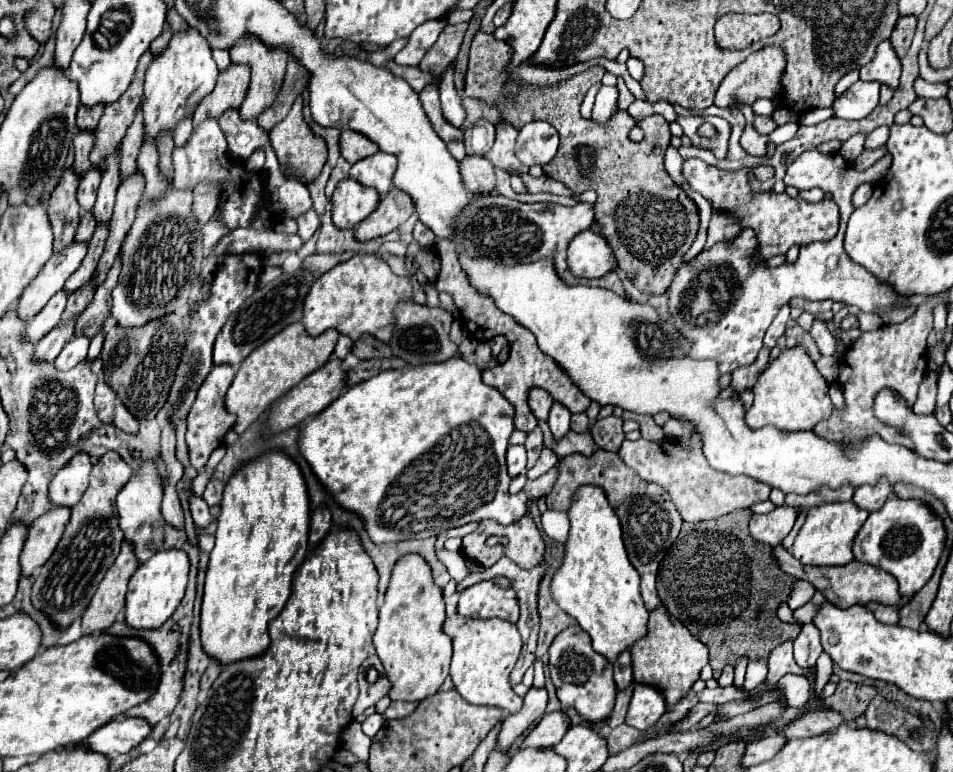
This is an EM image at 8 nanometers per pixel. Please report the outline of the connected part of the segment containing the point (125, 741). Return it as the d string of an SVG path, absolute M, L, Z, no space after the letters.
M122 714L110 724L102 726L98 732L94 732L94 736L84 740L84 744L106 756L118 756L136 748L150 734L152 734L152 726L148 724L148 720Z

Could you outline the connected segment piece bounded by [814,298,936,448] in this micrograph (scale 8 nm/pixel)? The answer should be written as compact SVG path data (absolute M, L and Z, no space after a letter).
M928 298L908 320L902 324L884 324L874 332L864 332L840 358L840 384L846 398L846 410L832 412L830 420L822 420L816 432L820 436L830 436L830 440L850 440L850 444L858 444L862 436L870 436L870 432L878 432L884 440L890 440L890 444L906 444L912 448L910 440L902 440L894 432L894 428L886 428L872 412L872 402L876 392L882 388L894 388L900 396L906 396L914 404L918 386L922 382L922 370L926 372L928 360L926 360L926 338L932 332L932 308L936 302Z

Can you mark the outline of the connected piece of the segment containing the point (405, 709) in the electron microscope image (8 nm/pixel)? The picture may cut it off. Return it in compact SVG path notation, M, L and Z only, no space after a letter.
M392 702L392 704L388 706L388 710L384 712L384 716L386 716L388 720L406 718L406 716L410 716L410 714L414 712L414 708L418 708L418 704L420 704L420 702L406 702L406 704L402 704L402 702Z

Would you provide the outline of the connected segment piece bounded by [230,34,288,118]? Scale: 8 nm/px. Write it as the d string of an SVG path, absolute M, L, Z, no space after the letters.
M244 34L232 48L230 48L230 58L232 62L246 62L252 68L252 80L250 80L250 88L248 94L240 106L242 118L256 118L260 116L268 106L272 106L274 96L278 92L278 88L282 86L284 80L284 70L286 70L286 50L280 48L268 48L258 36L250 36Z

